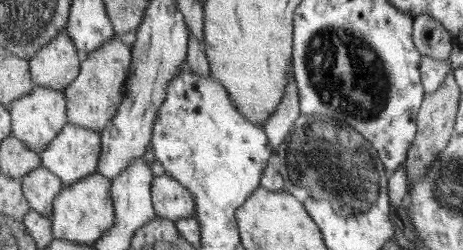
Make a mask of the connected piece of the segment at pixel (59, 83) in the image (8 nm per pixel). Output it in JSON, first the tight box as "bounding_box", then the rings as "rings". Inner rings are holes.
{"bounding_box":[29,30,81,92],"rings":[[[68,30],[44,46],[29,62],[33,82],[38,86],[64,92],[81,75],[81,54]]]}

